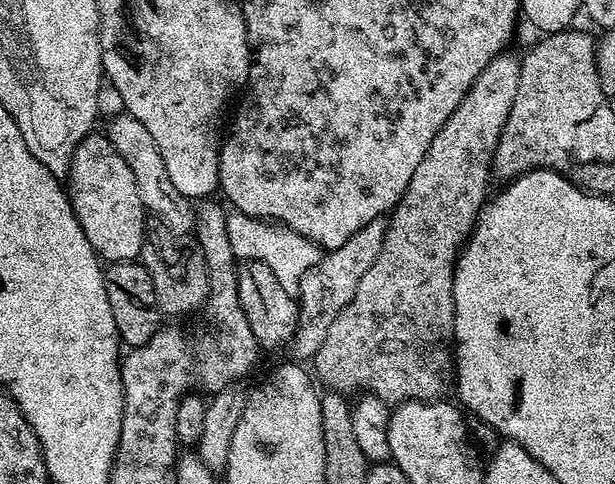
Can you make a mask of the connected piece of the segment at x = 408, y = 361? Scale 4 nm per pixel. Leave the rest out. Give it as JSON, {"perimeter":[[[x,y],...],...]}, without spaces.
{"perimeter":[[[509,53],[498,54],[487,68],[483,68],[483,72],[479,72],[459,108],[451,112],[447,124],[429,145],[419,168],[415,168],[415,176],[411,176],[411,184],[405,189],[401,201],[393,207],[387,222],[385,243],[375,264],[367,268],[363,280],[359,280],[359,288],[355,288],[351,304],[339,312],[335,324],[331,324],[331,332],[327,332],[327,340],[323,340],[319,352],[311,360],[316,381],[322,387],[346,396],[364,392],[386,404],[432,402],[444,399],[448,390],[450,393],[455,382],[453,273],[457,267],[457,255],[473,233],[477,215],[490,193],[493,153],[509,119],[515,92],[519,92],[521,58]]]}

